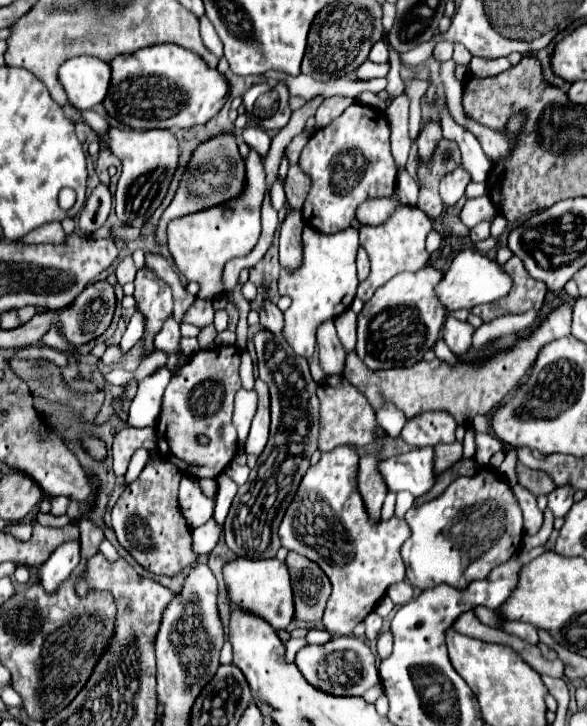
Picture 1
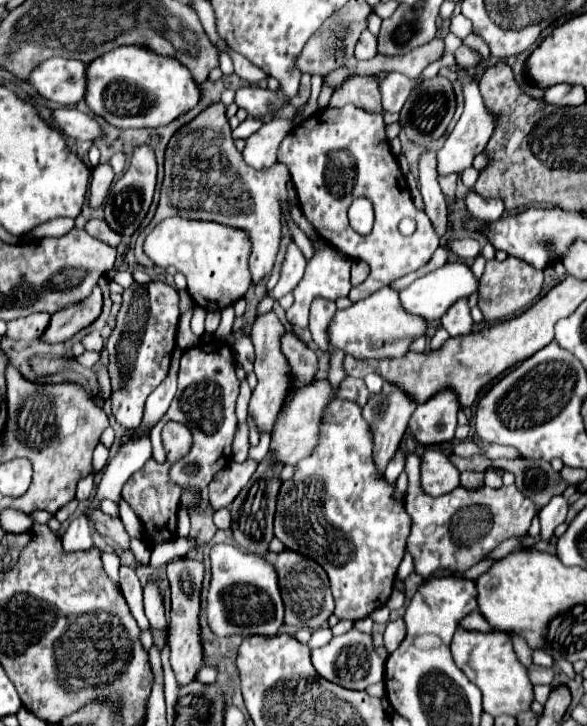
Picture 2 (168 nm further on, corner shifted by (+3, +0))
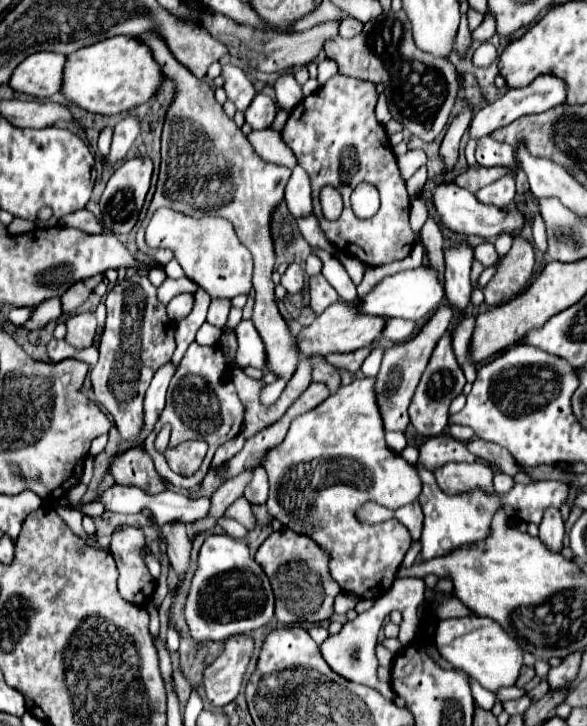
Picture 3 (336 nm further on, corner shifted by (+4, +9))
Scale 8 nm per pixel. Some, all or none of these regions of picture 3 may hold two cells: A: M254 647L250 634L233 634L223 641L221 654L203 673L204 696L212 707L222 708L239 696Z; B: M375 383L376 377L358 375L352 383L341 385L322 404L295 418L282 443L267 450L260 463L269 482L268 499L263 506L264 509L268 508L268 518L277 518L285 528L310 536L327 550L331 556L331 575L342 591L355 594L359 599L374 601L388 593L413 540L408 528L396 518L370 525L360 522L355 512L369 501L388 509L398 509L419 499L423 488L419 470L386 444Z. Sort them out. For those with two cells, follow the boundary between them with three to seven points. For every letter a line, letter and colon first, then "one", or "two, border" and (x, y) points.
A: one
B: one

